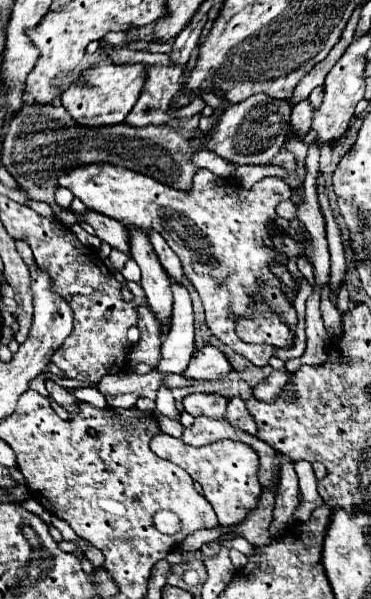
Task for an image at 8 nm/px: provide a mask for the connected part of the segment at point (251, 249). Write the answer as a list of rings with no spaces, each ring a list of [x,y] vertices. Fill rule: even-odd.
[[[90,164],[86,168],[76,168],[58,182],[80,198],[86,208],[102,212],[124,226],[140,228],[140,218],[148,218],[148,226],[156,228],[178,254],[184,276],[202,300],[206,324],[212,334],[252,364],[266,366],[276,350],[268,344],[246,344],[236,336],[236,322],[254,312],[256,300],[266,302],[270,312],[282,316],[292,332],[296,330],[296,310],[282,290],[282,280],[272,274],[272,264],[288,262],[280,238],[282,232],[274,226],[276,204],[290,196],[290,188],[284,180],[262,178],[256,186],[246,190],[234,178],[220,178],[200,168],[200,172],[194,174],[192,188],[182,192],[138,172],[128,172],[126,168]]]

